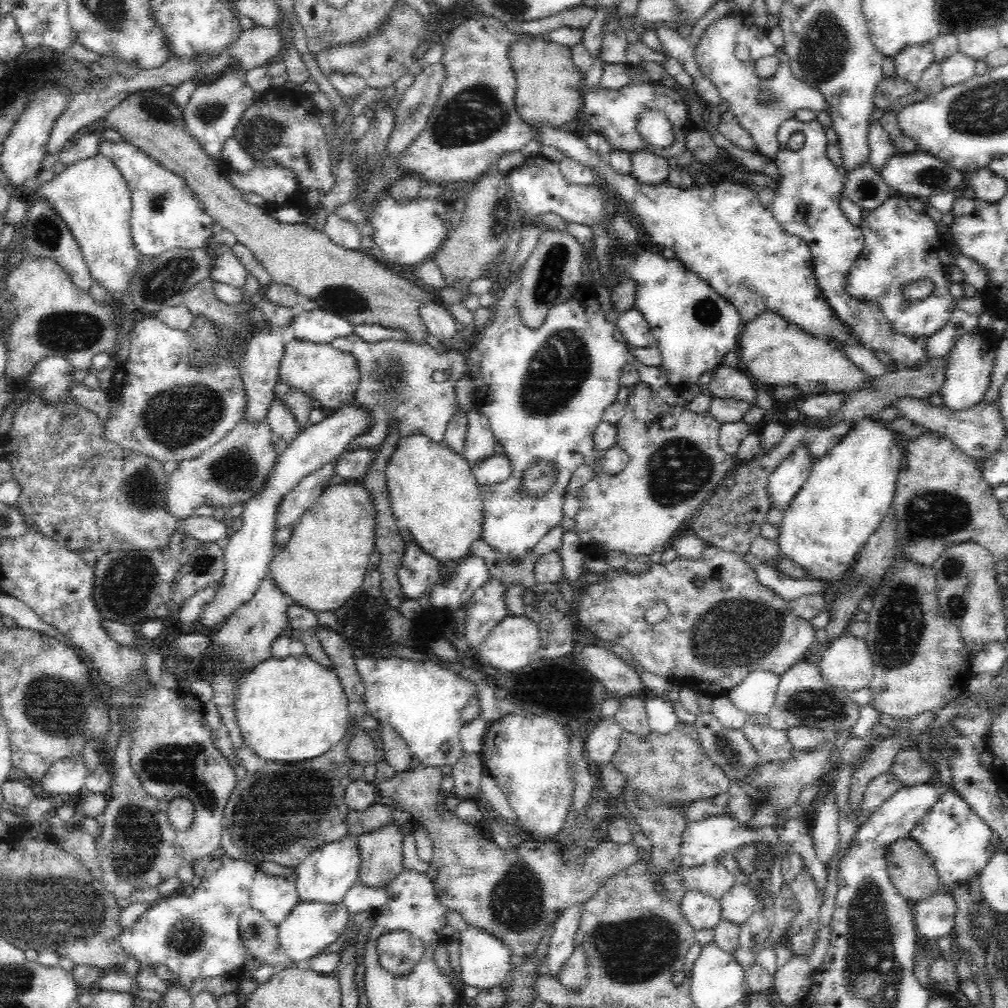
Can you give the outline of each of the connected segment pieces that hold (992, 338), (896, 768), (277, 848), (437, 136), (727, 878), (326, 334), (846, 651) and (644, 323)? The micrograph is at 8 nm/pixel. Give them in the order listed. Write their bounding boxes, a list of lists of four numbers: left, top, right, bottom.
[[938,326,1002,410],[892,746,938,786],[224,622,368,868],[396,16,532,186],[680,862,736,900],[290,310,354,342],[820,636,874,694],[616,306,656,348]]

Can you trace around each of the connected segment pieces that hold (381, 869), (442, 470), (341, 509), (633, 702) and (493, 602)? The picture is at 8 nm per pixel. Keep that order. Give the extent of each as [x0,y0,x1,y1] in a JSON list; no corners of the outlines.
[[358,824,404,888],[386,432,484,560],[268,482,378,614],[614,698,652,740],[464,580,508,648]]

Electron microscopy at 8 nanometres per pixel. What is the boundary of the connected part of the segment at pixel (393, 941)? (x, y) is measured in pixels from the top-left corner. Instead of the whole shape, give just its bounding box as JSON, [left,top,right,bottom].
[378,932,424,976]

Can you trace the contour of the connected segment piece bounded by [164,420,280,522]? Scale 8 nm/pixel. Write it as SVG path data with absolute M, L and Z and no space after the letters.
M244 420L242 424L238 424L224 440L220 440L218 444L214 444L212 448L208 448L202 456L194 458L194 460L182 460L174 474L168 476L168 488L164 494L164 508L170 516L174 516L176 520L186 520L188 516L196 514L198 506L212 506L212 508L234 508L238 504L246 506L262 488L266 488L266 480L272 476L276 464L280 458L280 446L274 444L274 432L272 426L268 424L268 420Z

